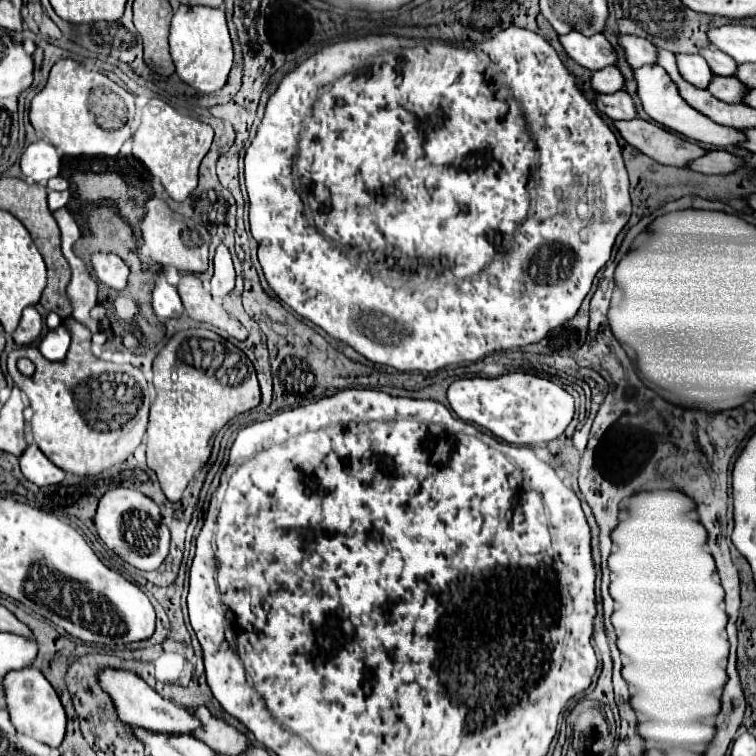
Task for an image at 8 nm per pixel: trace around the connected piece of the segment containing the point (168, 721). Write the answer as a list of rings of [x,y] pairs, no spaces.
[[[100,670],[100,686],[104,686],[104,692],[110,694],[112,702],[116,704],[116,710],[120,714],[120,720],[128,726],[144,728],[148,732],[156,734],[174,734],[174,736],[192,736],[196,728],[200,728],[200,720],[186,712],[184,708],[172,704],[170,700],[164,700],[156,690],[152,690],[140,676],[126,672],[126,670]]]

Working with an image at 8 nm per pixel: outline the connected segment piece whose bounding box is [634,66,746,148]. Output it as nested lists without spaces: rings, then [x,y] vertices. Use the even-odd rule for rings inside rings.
[[[642,66],[638,70],[634,70],[636,74],[636,82],[638,82],[638,96],[642,100],[642,106],[646,110],[646,114],[656,120],[658,124],[666,126],[672,132],[678,132],[690,140],[702,142],[702,144],[710,144],[714,148],[730,148],[730,146],[738,146],[746,140],[742,130],[736,128],[728,128],[728,126],[720,126],[716,122],[712,122],[708,116],[700,114],[698,110],[694,110],[690,104],[686,104],[676,88],[676,84],[672,82],[672,78],[664,72],[662,66]]]

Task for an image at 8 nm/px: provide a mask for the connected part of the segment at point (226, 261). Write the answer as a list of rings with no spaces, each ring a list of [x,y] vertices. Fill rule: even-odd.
[[[218,246],[216,248],[216,256],[214,256],[214,276],[212,276],[212,296],[216,300],[224,298],[228,292],[232,292],[236,284],[236,272],[232,266],[232,258],[226,246]]]

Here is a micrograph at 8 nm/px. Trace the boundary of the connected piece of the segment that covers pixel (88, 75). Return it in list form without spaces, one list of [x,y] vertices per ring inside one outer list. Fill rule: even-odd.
[[[58,60],[50,70],[44,90],[32,98],[30,124],[66,156],[116,156],[122,146],[116,142],[116,134],[112,134],[112,130],[96,126],[96,118],[92,118],[92,110],[88,110],[88,94],[92,94],[92,70],[86,70],[76,60]]]

